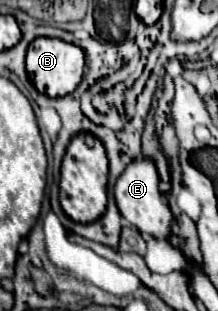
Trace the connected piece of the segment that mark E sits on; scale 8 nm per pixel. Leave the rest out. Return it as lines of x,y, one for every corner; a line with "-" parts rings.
143,156
139,160
133,160
133,164
125,168
125,172
117,178
117,184
115,184
115,202
121,216
127,222
131,222
141,234
171,242
173,230
177,226
177,218
159,190
159,174
157,174
157,164
153,158

